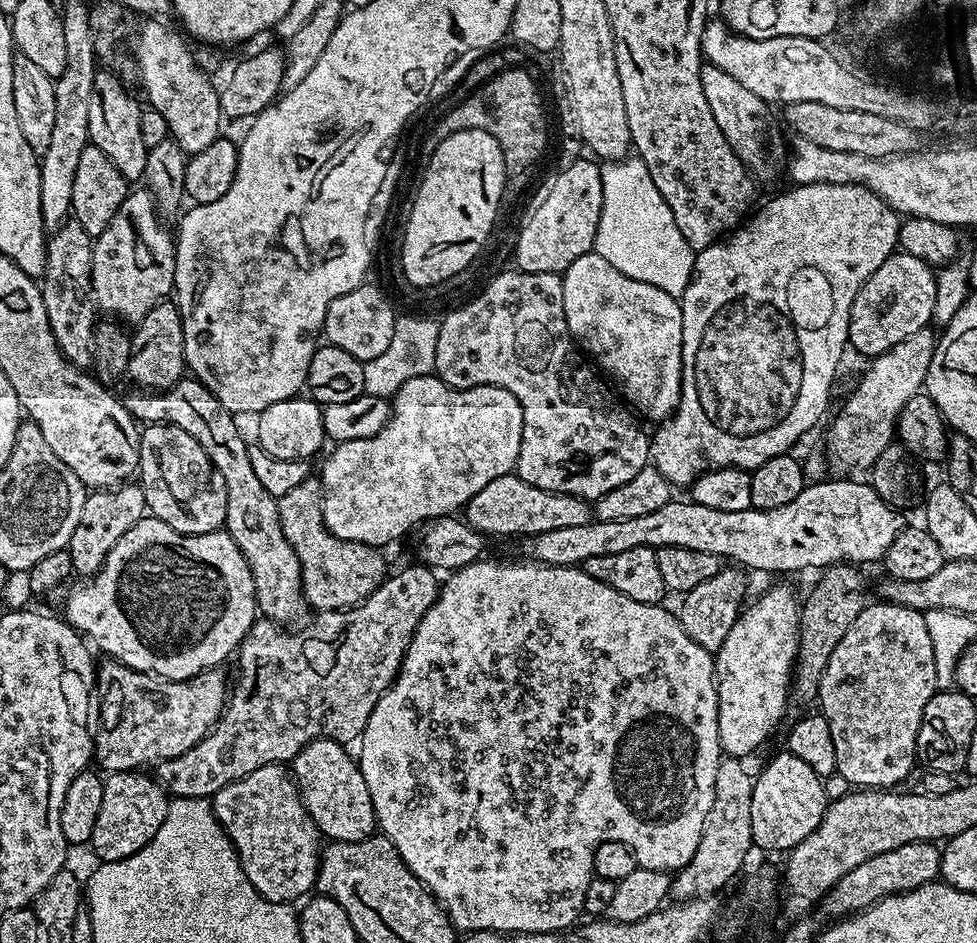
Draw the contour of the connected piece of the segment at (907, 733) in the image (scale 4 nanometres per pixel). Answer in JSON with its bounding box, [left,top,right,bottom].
[818,603,938,790]

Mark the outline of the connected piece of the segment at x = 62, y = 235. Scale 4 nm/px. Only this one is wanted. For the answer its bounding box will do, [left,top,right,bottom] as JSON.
[39,218,98,370]

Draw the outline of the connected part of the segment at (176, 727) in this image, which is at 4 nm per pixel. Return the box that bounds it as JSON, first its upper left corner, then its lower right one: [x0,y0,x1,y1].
[94,662,230,774]

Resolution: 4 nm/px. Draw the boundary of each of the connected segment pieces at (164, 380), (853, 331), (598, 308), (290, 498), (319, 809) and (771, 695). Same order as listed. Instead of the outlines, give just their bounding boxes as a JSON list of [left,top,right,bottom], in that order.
[[127,298,185,392],[848,252,936,358],[562,250,684,422],[278,478,386,612],[290,740,378,842],[714,585,802,758]]

